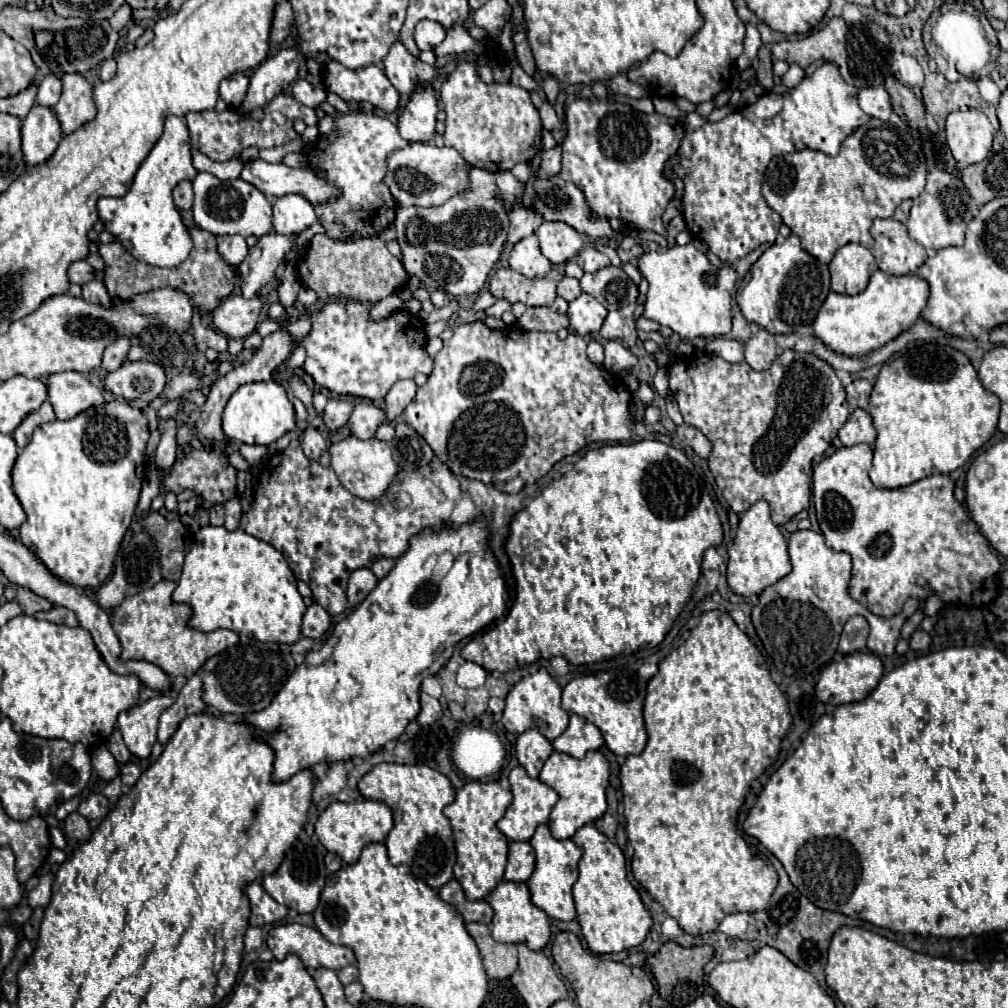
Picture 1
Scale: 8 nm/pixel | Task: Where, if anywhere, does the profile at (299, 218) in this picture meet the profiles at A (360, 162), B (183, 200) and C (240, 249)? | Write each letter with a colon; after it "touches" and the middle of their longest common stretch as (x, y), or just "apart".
A: touches (315, 213)
B: apart
C: apart

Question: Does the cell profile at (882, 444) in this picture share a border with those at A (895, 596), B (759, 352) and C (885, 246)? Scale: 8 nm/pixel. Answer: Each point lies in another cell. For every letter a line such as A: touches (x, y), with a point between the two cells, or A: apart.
A: touches (902, 485)
B: apart
C: apart

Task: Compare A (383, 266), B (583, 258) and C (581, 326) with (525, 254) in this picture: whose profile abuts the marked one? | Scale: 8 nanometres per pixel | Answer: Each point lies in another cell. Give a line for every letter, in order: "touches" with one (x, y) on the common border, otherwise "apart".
A: apart
B: apart
C: apart

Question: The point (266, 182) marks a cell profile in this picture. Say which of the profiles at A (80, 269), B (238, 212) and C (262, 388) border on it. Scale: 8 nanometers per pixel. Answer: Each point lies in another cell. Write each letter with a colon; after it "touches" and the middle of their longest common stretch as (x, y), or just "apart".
A: apart
B: touches (256, 188)
C: apart

